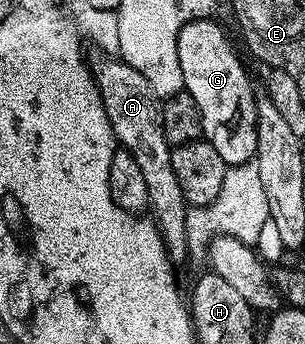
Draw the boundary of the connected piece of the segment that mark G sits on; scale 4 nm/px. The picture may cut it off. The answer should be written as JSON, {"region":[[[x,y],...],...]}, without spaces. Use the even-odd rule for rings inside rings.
{"region":[[[214,17],[197,19],[180,29],[180,73],[184,73],[184,90],[196,101],[196,109],[200,109],[206,142],[220,153],[220,157],[224,157],[228,165],[248,163],[258,153],[256,88],[250,84],[250,77],[233,41],[216,20]]]}

